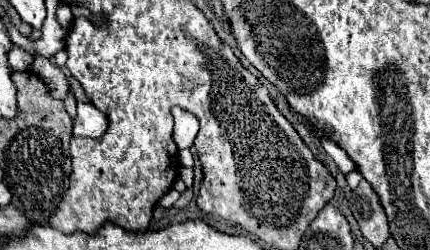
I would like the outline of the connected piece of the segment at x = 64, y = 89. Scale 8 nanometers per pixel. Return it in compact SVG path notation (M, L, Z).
M36 54L34 62L32 62L32 72L42 78L42 82L52 98L64 100L70 94L70 82L66 80L64 72L56 64L52 64L48 58Z

